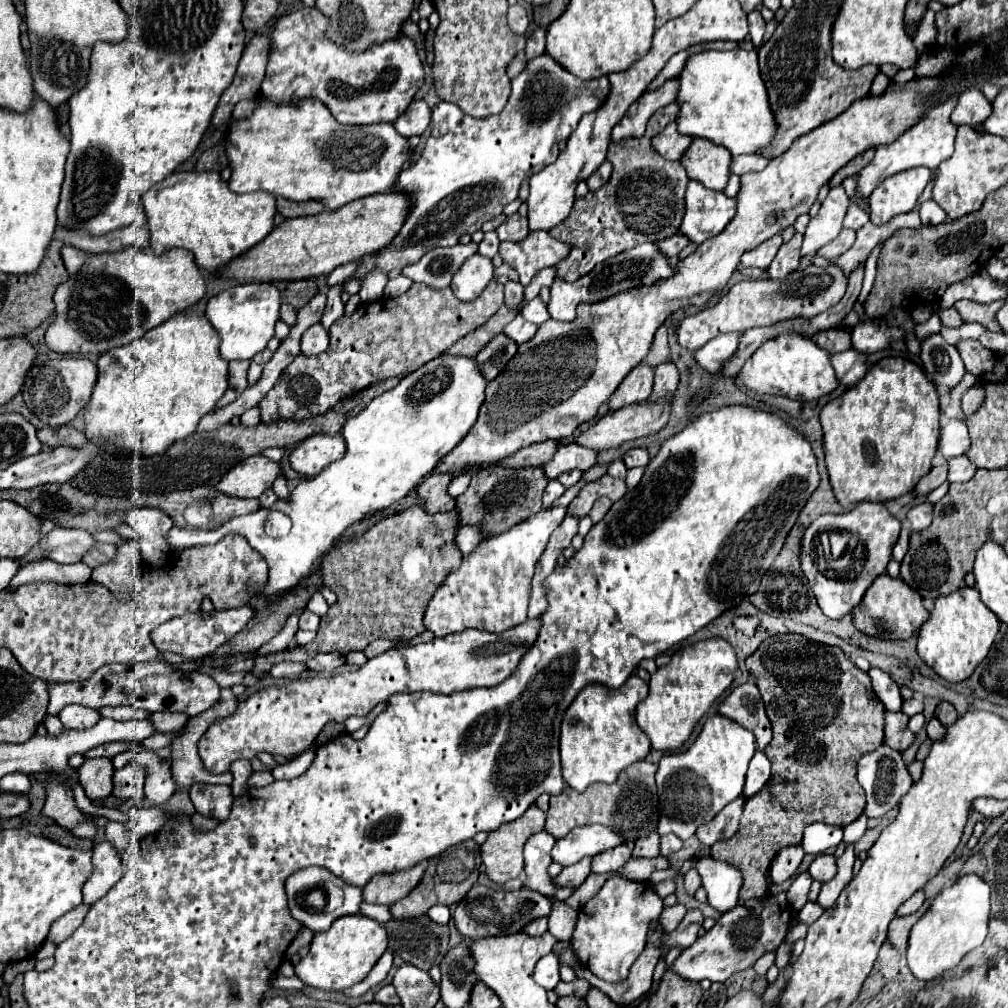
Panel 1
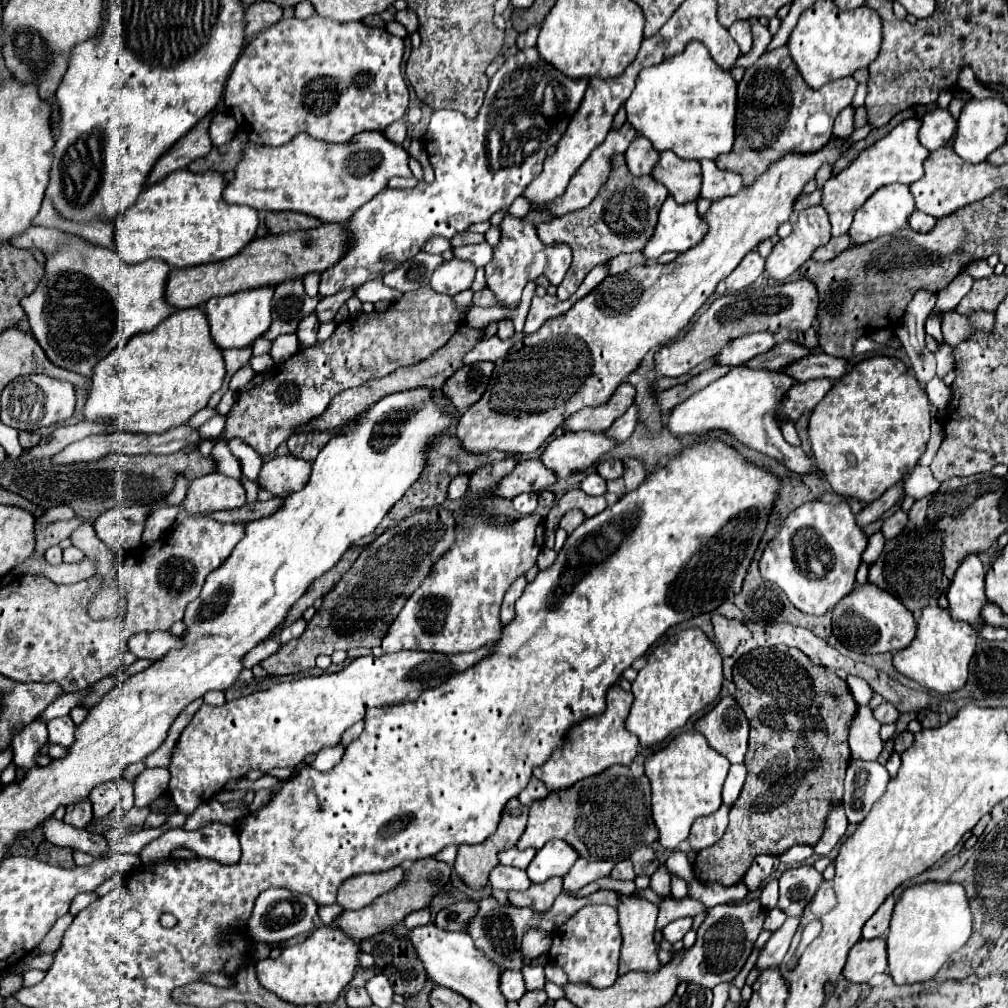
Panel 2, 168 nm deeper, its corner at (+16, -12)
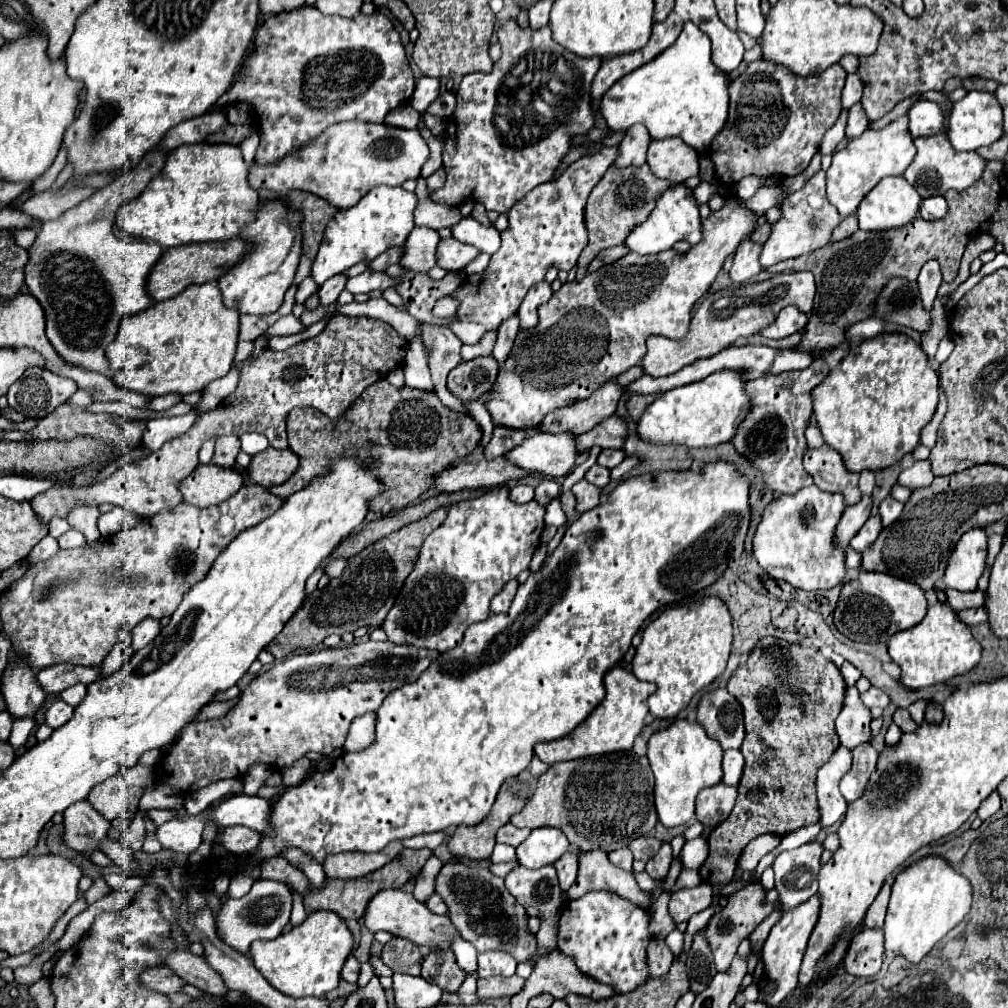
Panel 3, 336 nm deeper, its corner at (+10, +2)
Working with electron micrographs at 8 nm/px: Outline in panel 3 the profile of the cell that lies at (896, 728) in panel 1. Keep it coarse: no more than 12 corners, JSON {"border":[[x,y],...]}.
{"border":[[846,687],[836,733],[840,745],[854,749],[870,737],[870,709]]}

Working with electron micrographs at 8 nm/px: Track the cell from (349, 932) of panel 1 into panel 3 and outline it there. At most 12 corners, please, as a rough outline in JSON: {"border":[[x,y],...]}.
{"border":[[314,911],[250,957],[290,997],[338,987],[354,949],[344,919]]}

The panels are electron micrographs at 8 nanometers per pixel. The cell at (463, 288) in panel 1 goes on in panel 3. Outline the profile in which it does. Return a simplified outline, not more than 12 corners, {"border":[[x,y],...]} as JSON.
{"border":[[440,239],[438,265],[462,271],[476,255],[476,247]]}

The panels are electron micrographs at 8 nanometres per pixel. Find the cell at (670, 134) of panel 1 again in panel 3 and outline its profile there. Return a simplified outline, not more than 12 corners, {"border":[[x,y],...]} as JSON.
{"border":[[634,125],[618,145],[614,167],[640,167],[652,138]]}

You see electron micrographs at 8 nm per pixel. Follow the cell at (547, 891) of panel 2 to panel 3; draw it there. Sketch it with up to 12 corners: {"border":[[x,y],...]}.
{"border":[[554,865],[506,875],[506,889],[556,945],[562,889]]}

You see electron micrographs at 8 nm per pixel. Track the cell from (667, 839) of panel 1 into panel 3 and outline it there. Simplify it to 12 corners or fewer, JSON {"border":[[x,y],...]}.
{"border":[[638,837],[628,847],[634,859],[646,863],[658,851],[660,841]]}

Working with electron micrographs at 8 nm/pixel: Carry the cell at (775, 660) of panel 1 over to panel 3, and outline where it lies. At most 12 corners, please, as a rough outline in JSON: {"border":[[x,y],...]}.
{"border":[[766,637],[726,689],[744,711],[738,799],[708,835],[726,885],[762,833],[818,823],[846,683]]}

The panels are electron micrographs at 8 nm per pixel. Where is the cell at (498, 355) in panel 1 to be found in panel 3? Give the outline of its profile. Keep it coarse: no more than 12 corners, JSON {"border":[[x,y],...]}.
{"border":[[494,357],[462,361],[448,375],[460,401],[486,395],[498,375]]}

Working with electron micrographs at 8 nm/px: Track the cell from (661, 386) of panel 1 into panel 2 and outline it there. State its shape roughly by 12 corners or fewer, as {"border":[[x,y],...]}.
{"border":[[638,407],[618,417],[606,435],[624,443],[638,425]]}

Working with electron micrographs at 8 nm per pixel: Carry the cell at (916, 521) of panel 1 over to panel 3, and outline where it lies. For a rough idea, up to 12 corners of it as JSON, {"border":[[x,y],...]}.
{"border":[[892,497],[880,503],[882,525],[900,517],[904,503]]}

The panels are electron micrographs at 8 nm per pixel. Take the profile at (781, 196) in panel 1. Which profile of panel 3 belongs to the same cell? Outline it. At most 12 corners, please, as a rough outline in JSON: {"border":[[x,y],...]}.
{"border":[[734,201],[688,253],[626,253],[564,283],[486,401],[536,429],[682,339],[754,231]]}

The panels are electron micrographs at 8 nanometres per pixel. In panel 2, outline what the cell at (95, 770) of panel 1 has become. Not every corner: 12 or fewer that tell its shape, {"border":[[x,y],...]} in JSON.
{"border":[[88,799],[68,805],[64,821],[86,827],[92,821]]}

